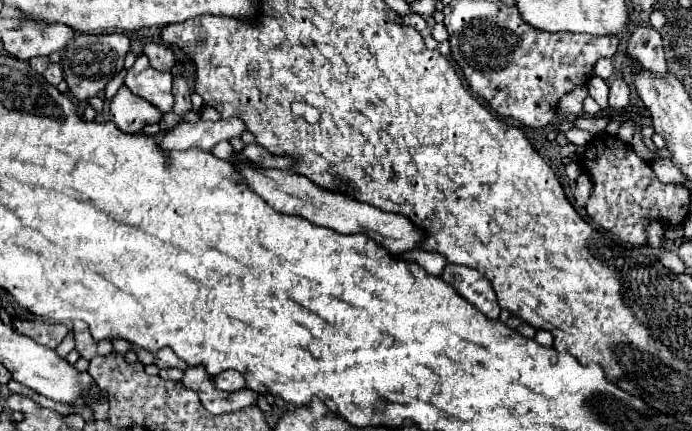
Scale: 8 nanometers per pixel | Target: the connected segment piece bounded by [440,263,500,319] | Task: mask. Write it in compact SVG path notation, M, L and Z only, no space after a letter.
M448 263L444 267L444 271L440 273L440 279L446 281L448 285L452 285L456 289L456 293L460 297L464 297L470 305L474 305L478 311L482 311L484 317L498 319L500 309L496 303L494 289L490 287L490 281L486 281L486 277L482 277L482 273L478 273L476 269L470 269L470 267Z

